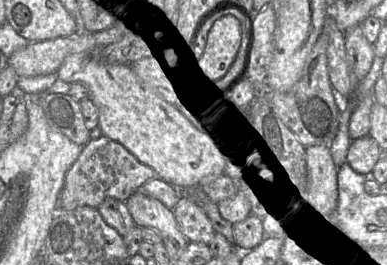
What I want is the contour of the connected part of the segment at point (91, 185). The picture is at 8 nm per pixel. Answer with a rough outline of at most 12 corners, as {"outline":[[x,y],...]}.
{"outline":[[91,139],[58,211],[125,202],[156,176],[122,144]]}

